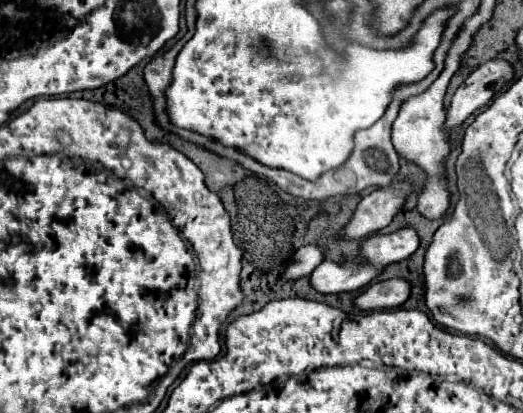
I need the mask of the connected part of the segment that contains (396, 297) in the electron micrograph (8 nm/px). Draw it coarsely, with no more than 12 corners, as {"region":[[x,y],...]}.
{"region":[[403,278],[371,284],[355,306],[361,310],[399,308],[411,296]]}

